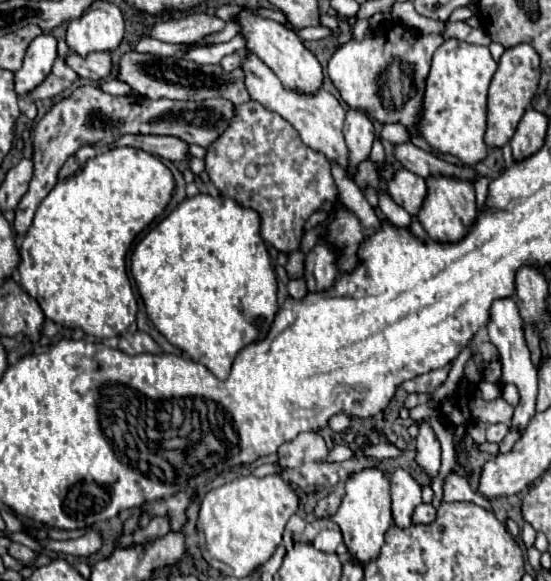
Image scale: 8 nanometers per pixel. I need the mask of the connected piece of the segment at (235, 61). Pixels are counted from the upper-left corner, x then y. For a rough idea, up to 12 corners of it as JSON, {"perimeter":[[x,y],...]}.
{"perimeter":[[245,48],[221,60],[223,70],[235,70],[245,58]]}

